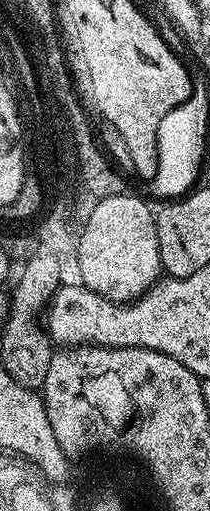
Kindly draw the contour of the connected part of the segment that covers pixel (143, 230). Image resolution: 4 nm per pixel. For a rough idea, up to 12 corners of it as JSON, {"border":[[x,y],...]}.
{"border":[[126,192],[93,204],[80,285],[118,304],[163,274],[154,211]]}

